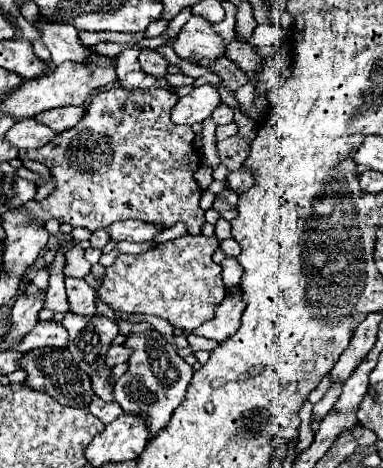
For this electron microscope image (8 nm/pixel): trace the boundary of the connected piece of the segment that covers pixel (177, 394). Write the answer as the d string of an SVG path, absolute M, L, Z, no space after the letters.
M149 330L145 334L129 332L125 338L127 340L123 344L131 348L133 354L127 362L129 364L127 372L113 384L113 396L125 412L147 416L147 422L151 422L149 432L151 436L155 436L169 422L173 410L183 402L185 390L193 376L193 368L177 354L173 344L157 330Z

